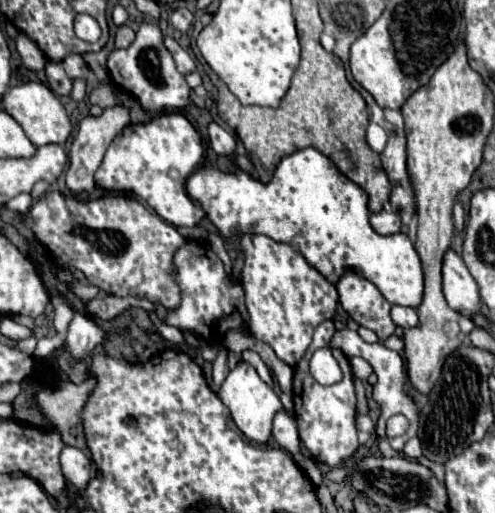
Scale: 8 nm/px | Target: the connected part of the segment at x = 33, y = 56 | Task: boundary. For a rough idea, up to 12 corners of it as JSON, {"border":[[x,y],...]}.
{"border":[[28,35],[16,37],[22,65],[44,69],[46,57]]}

